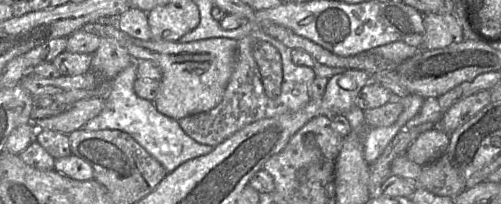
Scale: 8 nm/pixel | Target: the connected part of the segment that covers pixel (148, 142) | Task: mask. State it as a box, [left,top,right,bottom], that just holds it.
[83,61,214,173]

